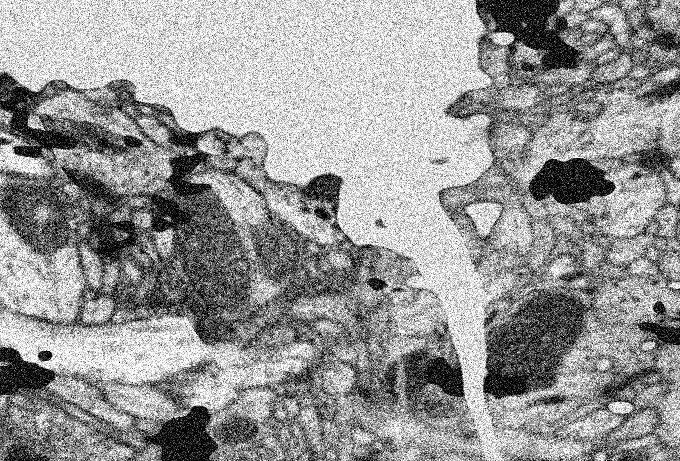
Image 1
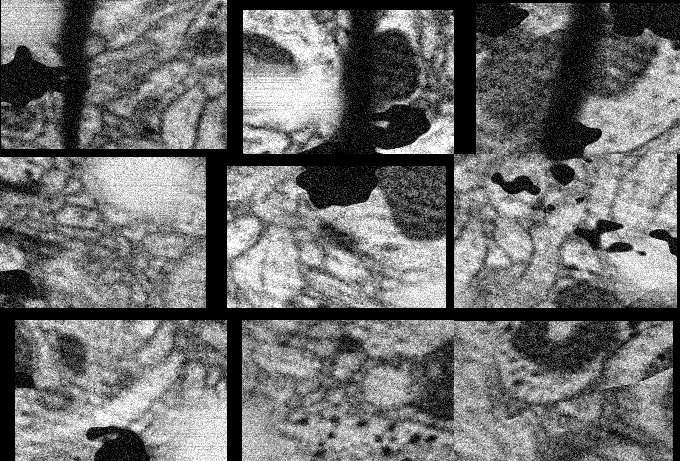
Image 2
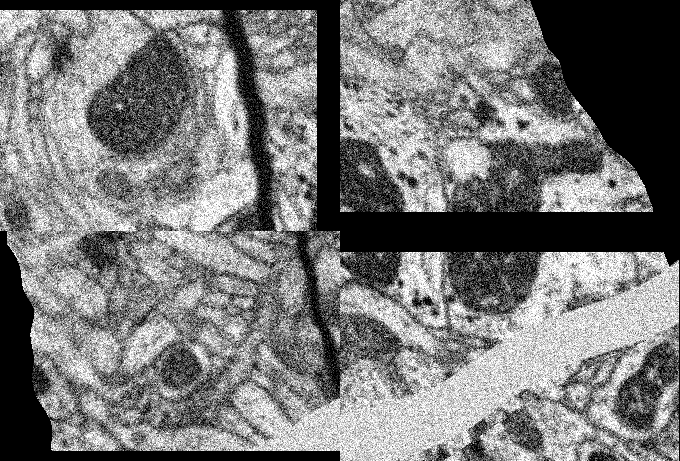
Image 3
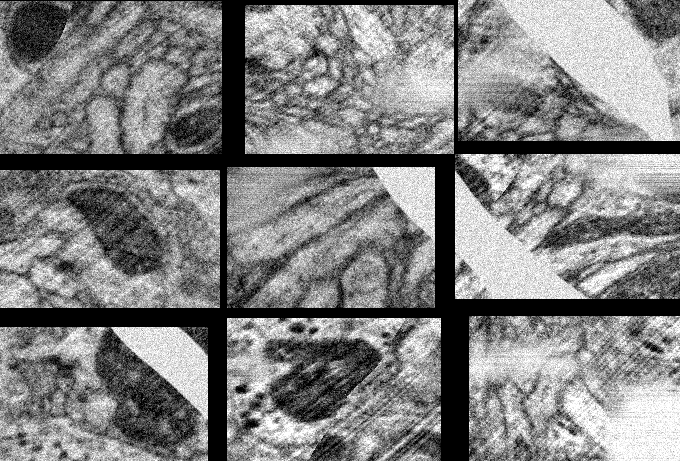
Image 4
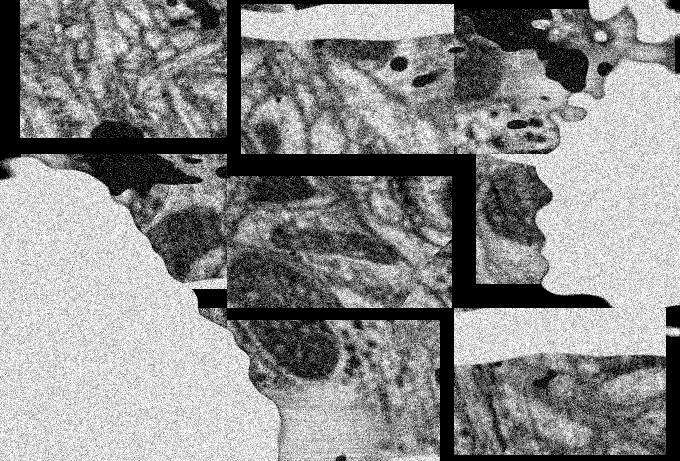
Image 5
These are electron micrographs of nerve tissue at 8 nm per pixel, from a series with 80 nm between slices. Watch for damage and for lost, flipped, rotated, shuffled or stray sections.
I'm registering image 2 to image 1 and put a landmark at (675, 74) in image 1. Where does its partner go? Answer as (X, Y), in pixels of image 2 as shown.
(18, 219)

